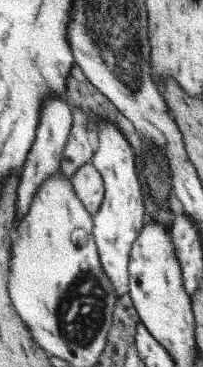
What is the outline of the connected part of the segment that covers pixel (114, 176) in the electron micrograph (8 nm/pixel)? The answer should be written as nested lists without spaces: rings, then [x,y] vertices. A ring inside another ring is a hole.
[[[99,119],[95,123],[99,134],[95,138],[96,155],[92,164],[98,169],[106,185],[106,199],[99,212],[94,216],[94,235],[101,255],[103,270],[111,281],[113,289],[122,297],[130,293],[131,251],[138,235],[145,227],[145,201],[141,193],[141,183],[135,170],[135,151],[125,135],[110,121]]]

